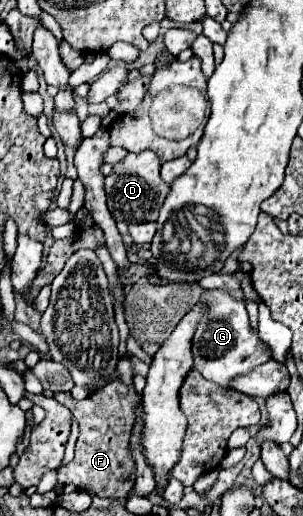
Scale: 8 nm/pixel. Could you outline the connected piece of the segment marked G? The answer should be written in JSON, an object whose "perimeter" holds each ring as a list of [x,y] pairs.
{"perimeter":[[[205,290],[201,294],[201,300],[205,300],[205,304],[209,304],[209,316],[205,316],[205,320],[201,320],[201,324],[197,326],[197,332],[193,336],[193,358],[195,358],[195,368],[201,372],[203,378],[215,382],[221,388],[229,388],[229,382],[241,374],[251,372],[255,366],[261,366],[265,362],[271,360],[271,350],[269,346],[259,338],[259,332],[251,328],[249,322],[249,314],[245,310],[245,302],[243,300],[233,300],[225,290]]]}

